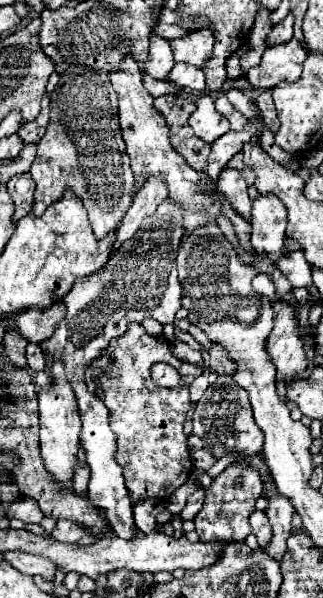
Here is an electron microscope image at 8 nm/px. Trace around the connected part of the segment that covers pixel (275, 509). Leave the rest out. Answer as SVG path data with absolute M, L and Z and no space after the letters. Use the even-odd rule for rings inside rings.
M265 482L265 484L267 484L265 492L267 492L267 500L269 500L269 506L265 512L271 522L273 538L271 538L269 546L263 548L263 552L271 554L271 558L281 562L283 554L285 554L285 542L291 536L291 518L295 514L295 508L291 506L291 502L287 498L277 494L277 490L271 482Z

